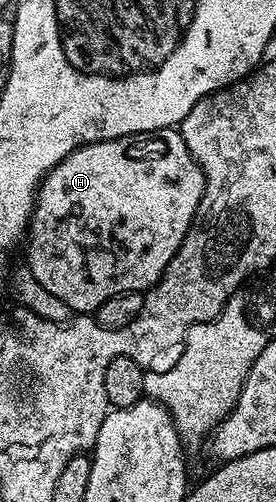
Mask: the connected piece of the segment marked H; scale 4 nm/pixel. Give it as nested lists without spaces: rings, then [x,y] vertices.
[[[181,130],[161,132],[162,147],[154,139],[157,138],[143,138],[142,147],[134,147],[133,135],[84,145],[54,166],[38,188],[24,263],[32,277],[36,277],[48,293],[60,297],[71,312],[94,313],[104,301],[120,297],[120,293],[145,293],[155,287],[192,225],[206,191],[206,174],[192,157]]]

